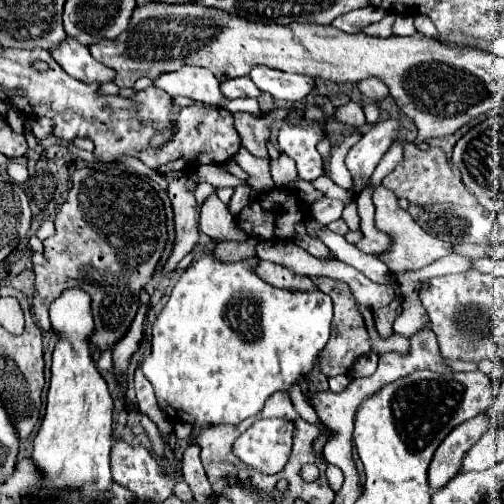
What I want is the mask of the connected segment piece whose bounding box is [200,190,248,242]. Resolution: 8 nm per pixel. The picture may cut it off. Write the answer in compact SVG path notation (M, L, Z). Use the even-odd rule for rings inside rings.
M216 190L204 200L200 208L200 230L216 240L248 240L248 236L242 236L242 232L236 230L234 216L228 212L228 206L220 202Z

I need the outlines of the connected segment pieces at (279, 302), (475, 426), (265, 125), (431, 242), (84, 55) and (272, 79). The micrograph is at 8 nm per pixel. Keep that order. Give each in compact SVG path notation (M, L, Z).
M208 254L194 260L152 324L152 352L144 358L142 372L154 386L158 406L172 424L190 422L208 428L214 424L240 424L250 416L258 416L272 394L288 394L300 378L312 372L320 348L326 346L332 320L330 296L276 288L260 280L252 270L254 266L256 258L220 264Z
M484 410L472 420L466 420L464 424L456 426L456 430L452 430L444 438L428 468L428 480L432 480L432 490L446 486L458 474L464 452L468 452L486 432L490 432L490 420L492 418L488 410Z
M276 108L276 110L270 110L266 114L260 114L260 116L254 116L248 112L236 112L234 124L236 124L236 130L242 138L244 148L254 156L266 158L268 156L266 144L270 140L270 126L274 122L282 122L292 110L294 109Z
M378 186L374 190L374 206L376 206L376 228L390 236L390 250L378 254L378 260L382 260L392 274L426 268L428 264L432 264L432 260L438 260L438 258L454 252L450 242L444 242L444 240L424 232L420 228L420 224L410 216L410 212L406 212L398 206L394 192L388 192L386 188Z
M68 38L64 44L60 44L60 48L50 50L50 54L54 56L56 62L60 62L60 66L70 76L74 76L80 82L106 84L106 82L114 82L114 78L116 78L116 72L112 68L94 60L90 50L72 38Z
M254 66L250 78L262 92L272 94L276 100L288 100L288 102L302 100L312 90L314 84L314 80L308 76L282 72L268 66Z

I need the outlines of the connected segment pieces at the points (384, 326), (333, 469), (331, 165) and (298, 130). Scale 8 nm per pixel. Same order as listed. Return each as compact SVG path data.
M392 300L388 306L374 312L374 324L376 324L376 330L382 338L390 338L394 334L392 322L400 312L402 312L402 306L398 300Z
M327 463L326 476L332 490L335 493L338 492L343 484L344 476L342 471L338 467Z
M354 132L350 136L344 136L330 152L330 162L328 162L328 176L342 188L350 188L352 186L352 178L350 178L350 172L348 168L344 166L344 156L348 154L350 146L354 146L358 140L360 140L362 134Z
M286 122L278 132L280 152L290 156L298 166L298 178L314 180L322 176L322 156L318 144L328 138L328 132L318 124Z

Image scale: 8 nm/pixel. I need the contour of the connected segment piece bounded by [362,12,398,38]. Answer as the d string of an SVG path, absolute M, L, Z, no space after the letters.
M388 12L380 22L366 26L362 32L364 32L364 34L370 34L370 36L382 36L382 38L388 38L388 36L392 36L392 34L394 34L394 32L392 32L392 26L394 26L396 16L398 16L398 14Z

